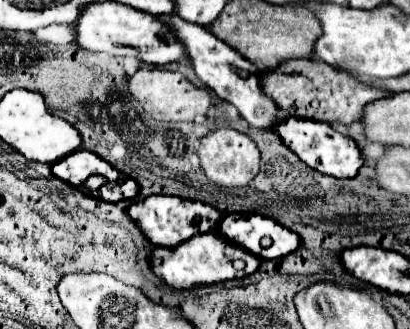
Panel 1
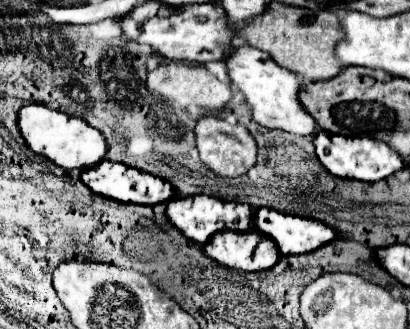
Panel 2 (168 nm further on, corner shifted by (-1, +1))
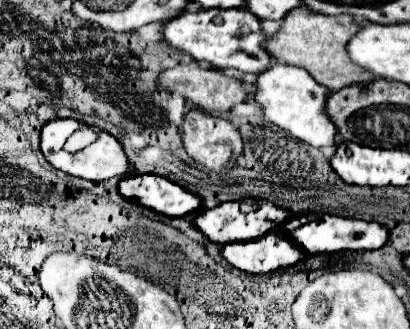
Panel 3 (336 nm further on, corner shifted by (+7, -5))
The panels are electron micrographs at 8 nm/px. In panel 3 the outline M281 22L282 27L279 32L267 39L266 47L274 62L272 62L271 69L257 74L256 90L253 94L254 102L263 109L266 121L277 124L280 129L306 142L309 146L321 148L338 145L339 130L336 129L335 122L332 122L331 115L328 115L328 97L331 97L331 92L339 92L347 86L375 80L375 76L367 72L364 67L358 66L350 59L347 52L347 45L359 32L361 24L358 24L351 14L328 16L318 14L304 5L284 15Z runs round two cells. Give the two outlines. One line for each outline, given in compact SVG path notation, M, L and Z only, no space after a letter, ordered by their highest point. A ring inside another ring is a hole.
M303 5L284 15L281 22L279 32L267 39L266 47L272 61L304 68L316 82L327 86L331 92L375 80L375 76L358 66L347 52L347 45L361 27L351 14L328 16Z
M272 62L271 69L257 76L253 99L263 109L266 121L315 148L339 144L339 130L327 112L328 97L331 97L327 86L321 86L304 68L277 62Z

